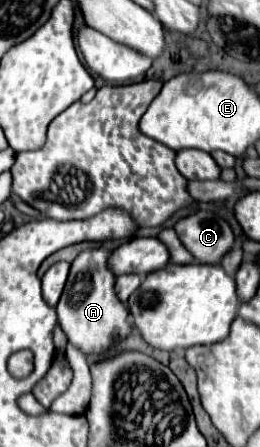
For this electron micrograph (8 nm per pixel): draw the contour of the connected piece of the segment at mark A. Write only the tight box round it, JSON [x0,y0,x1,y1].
[59,248,133,356]

